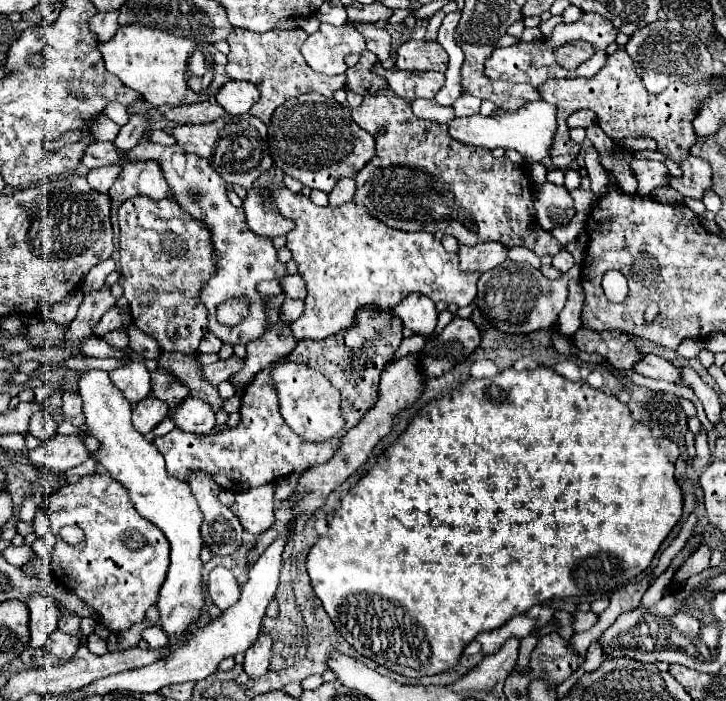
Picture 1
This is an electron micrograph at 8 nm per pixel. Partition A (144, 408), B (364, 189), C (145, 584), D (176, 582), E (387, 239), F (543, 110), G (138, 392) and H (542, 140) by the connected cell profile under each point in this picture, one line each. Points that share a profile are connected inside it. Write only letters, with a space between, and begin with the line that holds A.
A
B
C
D
E
F H
G

